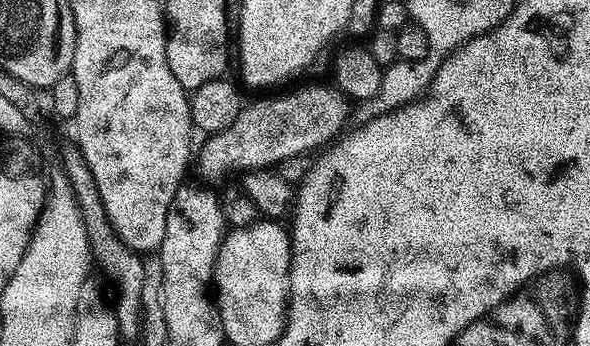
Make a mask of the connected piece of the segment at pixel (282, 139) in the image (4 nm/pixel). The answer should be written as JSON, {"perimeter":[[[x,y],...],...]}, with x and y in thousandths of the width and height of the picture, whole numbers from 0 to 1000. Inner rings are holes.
{"perimeter":[[[514,246],[495,269],[473,269],[468,280],[446,275],[427,303],[414,301],[395,367],[381,367],[381,379],[356,387],[346,405],[351,408],[344,419],[346,506],[378,512],[392,488],[459,488],[493,451],[525,445],[525,431],[546,434],[553,408],[563,410],[583,382],[588,338],[592,350],[590,283],[573,254],[556,246]]]}

